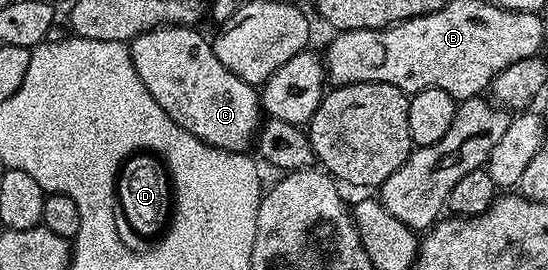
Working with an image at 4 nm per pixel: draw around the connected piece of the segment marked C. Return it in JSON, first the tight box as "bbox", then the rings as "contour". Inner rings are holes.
{"bbox":[130,25,262,152],"contour":[[[177,25],[156,27],[142,33],[130,43],[134,69],[138,69],[142,85],[150,89],[150,97],[154,97],[154,101],[158,101],[162,109],[166,109],[166,117],[186,129],[186,133],[223,151],[247,152],[253,146],[254,136],[262,122],[262,104],[257,88],[242,81],[242,77],[230,73],[230,69],[226,69],[226,65],[218,61],[211,42],[207,38],[204,40],[196,30],[192,25]]]}

